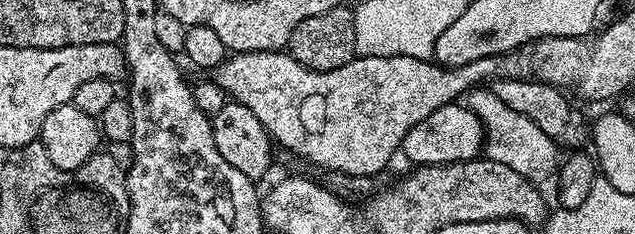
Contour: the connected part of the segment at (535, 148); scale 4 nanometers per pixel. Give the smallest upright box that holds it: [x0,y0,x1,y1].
[472,94,559,184]

